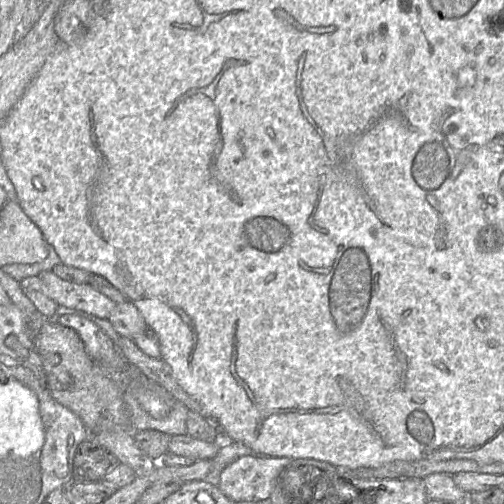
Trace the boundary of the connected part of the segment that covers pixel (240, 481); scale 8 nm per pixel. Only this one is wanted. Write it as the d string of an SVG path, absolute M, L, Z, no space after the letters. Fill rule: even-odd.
M242 456L223 468L217 486L235 502L259 502L270 497L277 478L291 462L288 457Z

